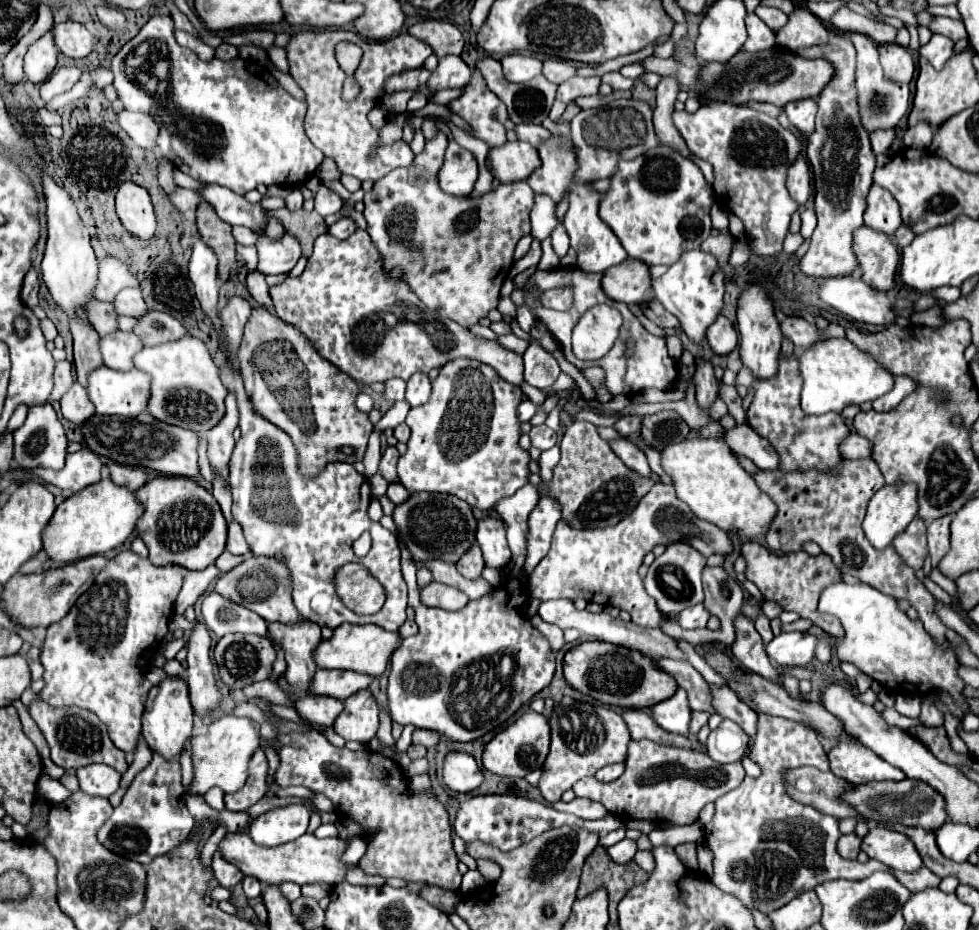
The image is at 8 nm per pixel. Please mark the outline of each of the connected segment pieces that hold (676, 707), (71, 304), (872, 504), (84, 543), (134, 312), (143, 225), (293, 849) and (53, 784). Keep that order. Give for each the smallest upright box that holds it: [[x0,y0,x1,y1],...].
[[652,690,690,734],[38,166,98,322],[862,482,916,548],[44,476,144,562],[114,290,148,318],[116,182,156,238],[218,834,346,886],[38,774,72,804]]

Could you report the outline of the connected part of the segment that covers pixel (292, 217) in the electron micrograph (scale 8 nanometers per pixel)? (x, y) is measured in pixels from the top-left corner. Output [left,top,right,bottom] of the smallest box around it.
[268,208,328,256]

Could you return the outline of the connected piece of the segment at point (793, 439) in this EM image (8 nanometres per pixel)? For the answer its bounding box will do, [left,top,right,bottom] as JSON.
[748,354,850,476]

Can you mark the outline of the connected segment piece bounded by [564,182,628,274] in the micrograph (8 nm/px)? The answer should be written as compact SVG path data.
M584 182L584 186L576 186L576 190L572 190L572 194L568 194L570 208L564 216L564 226L570 236L570 246L578 252L578 266L584 272L600 272L602 274L610 266L620 264L628 256L626 250L622 248L620 240L612 232L612 228L608 228L608 224L604 224L602 218L598 216L598 206L600 206L602 196L604 196L602 192L592 188L592 182Z

